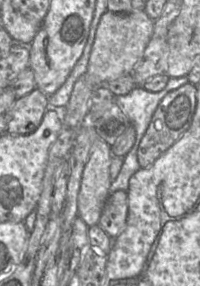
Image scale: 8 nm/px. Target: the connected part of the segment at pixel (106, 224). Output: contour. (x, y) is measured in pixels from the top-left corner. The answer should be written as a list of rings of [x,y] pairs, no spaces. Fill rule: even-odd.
[[[113,191],[108,196],[98,226],[112,239],[123,231],[128,218],[128,195],[126,191]]]

